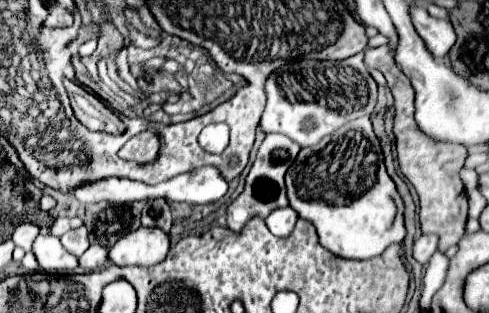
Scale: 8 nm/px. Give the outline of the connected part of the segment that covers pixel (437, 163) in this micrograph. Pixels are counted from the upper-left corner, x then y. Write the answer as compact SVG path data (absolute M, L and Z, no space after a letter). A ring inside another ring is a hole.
M388 46L380 48L366 48L364 62L368 68L378 68L386 80L388 88L394 96L394 134L396 134L396 150L402 174L412 182L420 198L420 230L422 234L436 234L438 236L438 250L446 252L464 236L466 212L468 212L468 198L464 192L464 184L458 176L458 170L464 166L466 150L458 144L442 144L424 136L414 120L414 88L410 80L400 72L398 64L392 58Z

